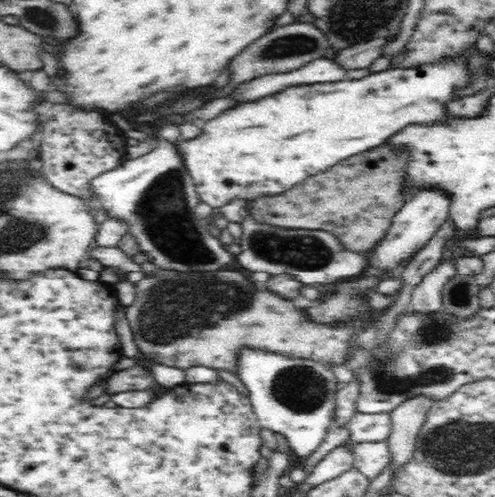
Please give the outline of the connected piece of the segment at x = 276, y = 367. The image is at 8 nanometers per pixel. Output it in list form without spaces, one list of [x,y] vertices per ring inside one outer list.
[[[246,349],[240,354],[237,377],[249,392],[249,401],[261,428],[282,434],[294,456],[307,457],[322,444],[341,385],[330,368],[313,360]]]

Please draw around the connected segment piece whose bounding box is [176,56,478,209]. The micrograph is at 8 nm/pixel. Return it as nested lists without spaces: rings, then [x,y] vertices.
[[[443,56],[442,59],[435,60],[432,63],[422,63],[418,67],[392,67],[384,70],[384,72],[376,72],[376,74],[369,74],[360,80],[346,80],[344,82],[332,82],[329,85],[314,85],[314,86],[300,86],[300,88],[286,90],[278,93],[274,97],[266,97],[265,100],[258,101],[256,104],[245,104],[244,106],[237,106],[236,109],[228,108],[222,112],[218,118],[210,120],[206,123],[200,124],[201,135],[192,140],[176,141],[180,145],[180,149],[184,151],[185,166],[189,170],[190,176],[196,185],[197,195],[199,199],[214,208],[220,208],[224,204],[228,204],[232,199],[245,199],[252,201],[262,195],[280,195],[288,190],[291,190],[299,183],[306,181],[306,178],[313,177],[320,174],[338,164],[340,160],[346,160],[354,154],[366,152],[366,150],[376,149],[377,146],[389,142],[389,140],[398,134],[402,128],[410,125],[453,125],[458,121],[458,117],[450,115],[446,109],[446,103],[450,101],[457,101],[462,98],[461,94],[466,90],[474,88],[478,84],[477,72],[471,66],[468,58],[465,56]]]

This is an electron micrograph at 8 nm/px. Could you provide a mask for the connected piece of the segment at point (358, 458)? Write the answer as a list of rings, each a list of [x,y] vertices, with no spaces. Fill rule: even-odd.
[[[387,441],[348,443],[346,449],[355,458],[354,468],[370,481],[378,477],[391,462]]]

